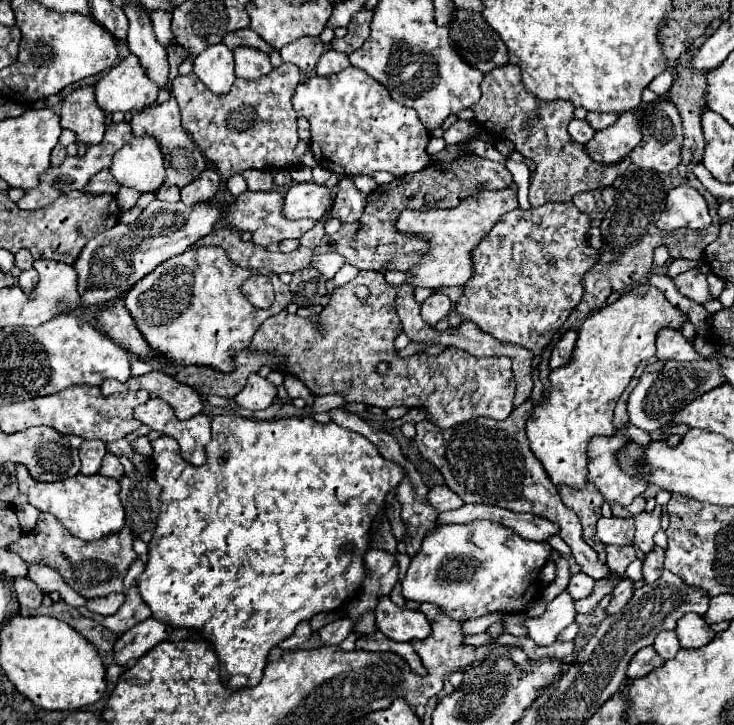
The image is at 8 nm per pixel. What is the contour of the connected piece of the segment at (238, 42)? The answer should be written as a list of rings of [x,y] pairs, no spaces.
[[[240,29],[240,31],[232,31],[224,37],[224,45],[228,49],[236,49],[236,47],[254,47],[254,49],[260,49],[264,51],[266,55],[270,55],[274,49],[258,35],[258,33],[252,33],[252,29]]]

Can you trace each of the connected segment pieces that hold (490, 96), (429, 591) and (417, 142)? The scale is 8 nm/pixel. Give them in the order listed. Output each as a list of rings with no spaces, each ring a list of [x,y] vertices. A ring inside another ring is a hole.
[[[516,65],[496,67],[494,71],[486,73],[482,81],[482,97],[472,109],[480,125],[510,139],[518,153],[534,161],[536,171],[530,177],[530,193],[528,193],[532,207],[546,205],[550,201],[566,203],[566,201],[572,201],[576,193],[606,189],[630,165],[630,157],[628,157],[628,163],[624,161],[616,165],[594,163],[586,155],[584,145],[572,141],[566,131],[574,115],[572,103],[570,101],[552,101],[552,103],[540,101],[532,97],[532,93],[526,93],[526,89],[522,87],[520,69]]]
[[[476,519],[464,525],[440,525],[430,531],[420,553],[412,559],[402,581],[402,593],[410,601],[428,601],[456,621],[476,619],[494,611],[524,613],[534,597],[524,597],[528,587],[540,583],[540,569],[550,559],[552,547],[520,537],[498,521]]]
[[[348,67],[338,75],[328,75],[328,77],[316,75],[300,83],[292,97],[292,103],[294,103],[294,111],[300,117],[306,117],[310,121],[310,133],[312,133],[310,147],[318,165],[324,169],[330,169],[340,177],[372,175],[376,171],[388,171],[396,177],[402,177],[424,169],[430,159],[426,153],[430,133],[416,117],[416,111],[394,101],[388,89],[384,89],[384,85],[380,85],[376,79],[368,77],[364,71],[356,67]]]

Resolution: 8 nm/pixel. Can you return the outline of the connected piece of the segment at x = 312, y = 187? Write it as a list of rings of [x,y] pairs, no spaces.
[[[298,183],[286,191],[282,213],[292,221],[304,217],[318,221],[328,205],[330,205],[330,191],[324,185]]]

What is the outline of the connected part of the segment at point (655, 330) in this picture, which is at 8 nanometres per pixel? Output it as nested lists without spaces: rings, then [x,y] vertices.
[[[644,283],[644,285],[634,285],[618,301],[614,301],[612,305],[596,311],[594,315],[590,315],[582,323],[572,363],[568,363],[566,367],[554,369],[550,373],[552,393],[544,393],[542,401],[536,403],[534,415],[528,419],[528,427],[526,427],[528,439],[530,439],[530,447],[532,447],[534,455],[542,461],[542,465],[546,465],[546,473],[552,479],[554,485],[562,485],[564,483],[564,485],[570,485],[570,487],[576,487],[576,489],[584,487],[584,481],[586,481],[586,475],[588,475],[586,449],[588,449],[590,439],[594,435],[612,435],[614,433],[612,415],[614,415],[616,401],[624,393],[624,389],[628,387],[638,363],[642,359],[654,357],[654,353],[656,353],[656,337],[658,337],[660,329],[676,329],[676,331],[680,331],[686,319],[688,319],[686,313],[676,309],[662,295],[660,289]]]

